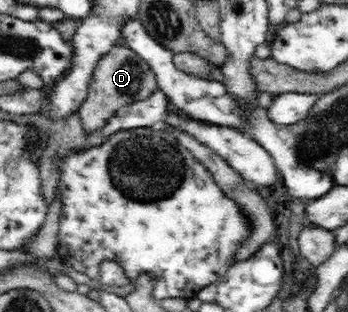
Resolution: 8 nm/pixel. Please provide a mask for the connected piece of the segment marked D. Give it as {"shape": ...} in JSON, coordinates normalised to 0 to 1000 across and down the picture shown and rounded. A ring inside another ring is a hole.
{"shape":[[[359,144],[325,147],[284,192],[264,240],[250,317],[221,362],[244,433],[282,423],[310,397],[310,381],[322,378],[348,340],[422,317],[445,298],[445,285],[454,285],[454,260],[422,199]]]}

